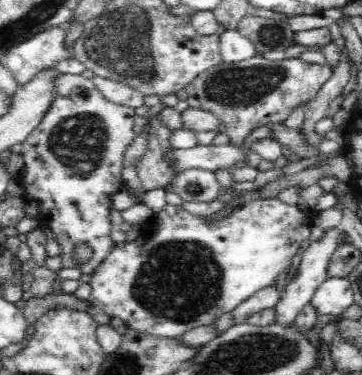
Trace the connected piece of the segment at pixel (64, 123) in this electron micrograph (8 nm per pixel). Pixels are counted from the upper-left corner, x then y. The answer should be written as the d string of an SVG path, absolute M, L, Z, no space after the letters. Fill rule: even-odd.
M64 73L57 79L55 97L48 112L19 146L25 175L18 182L23 196L39 202L39 221L57 237L61 253L55 262L56 267L77 267L87 275L95 271L112 251L114 245L110 238L112 224L109 219L112 210L111 195L125 189L122 180L123 158L128 146L136 138L133 132L135 115L131 106L119 105L105 98L91 79L81 74ZM81 242L93 249L93 257L83 264L72 258L75 243Z

